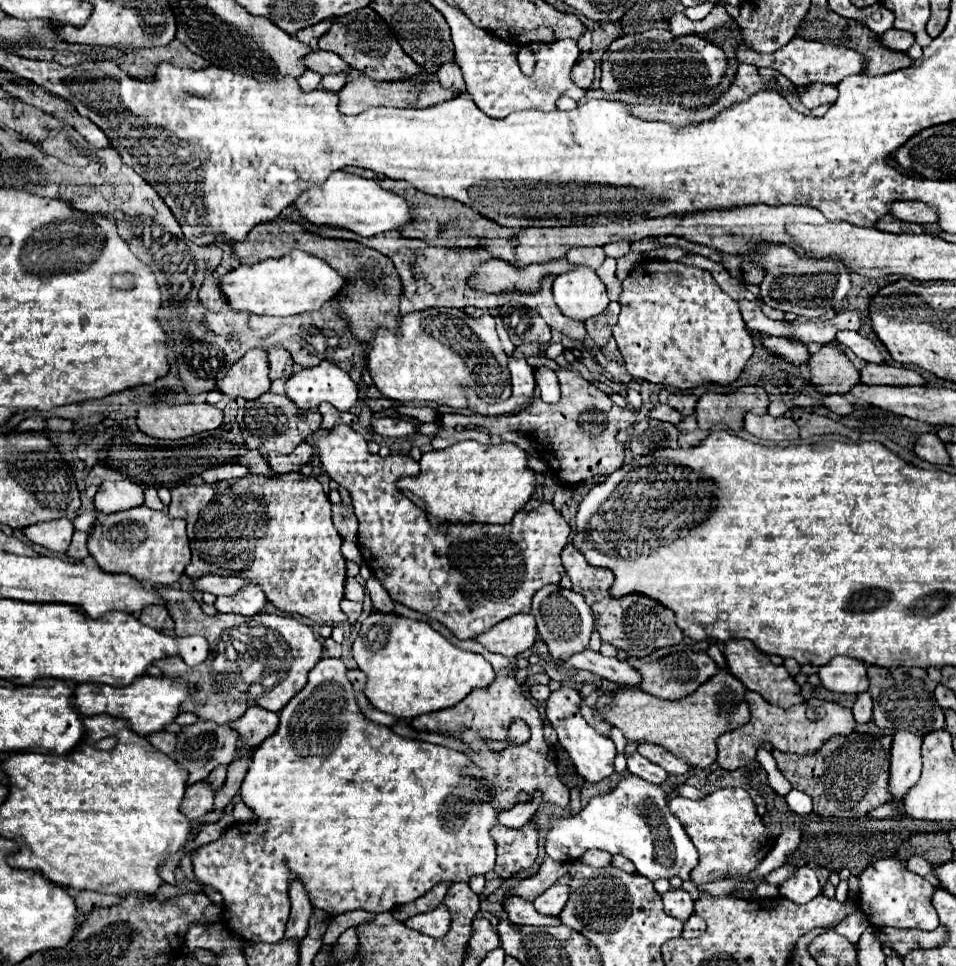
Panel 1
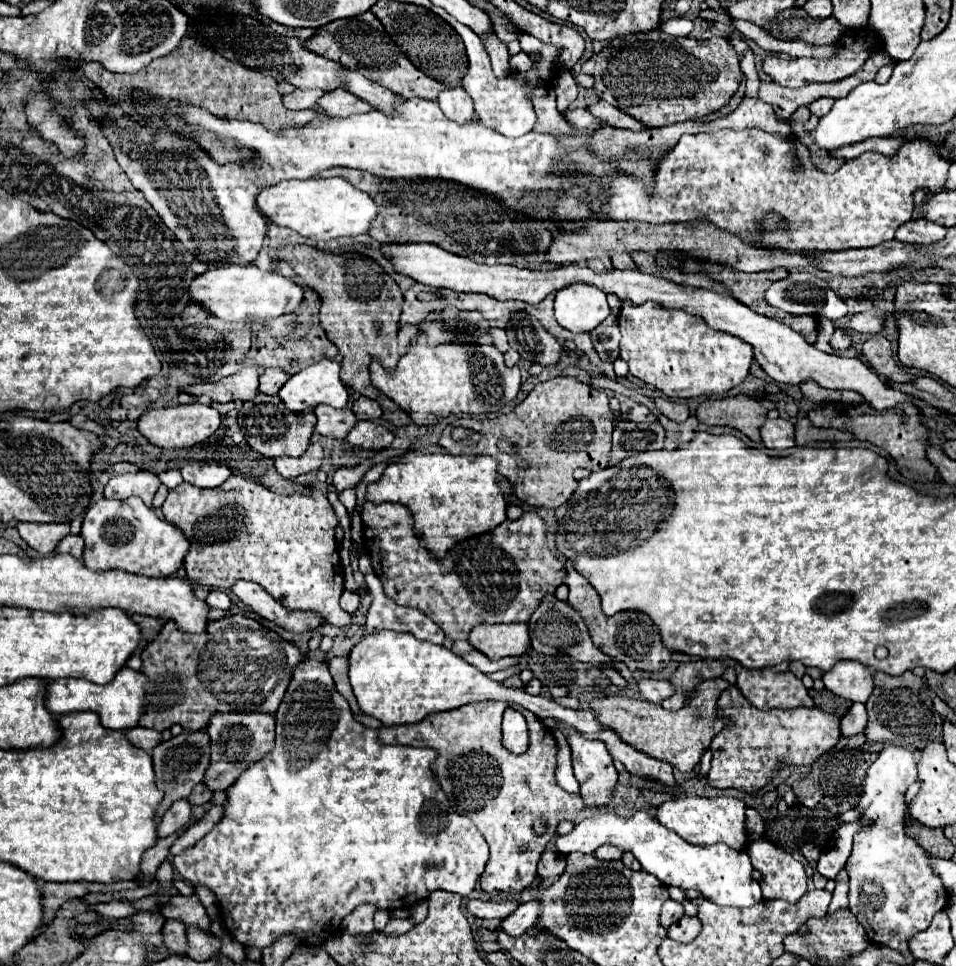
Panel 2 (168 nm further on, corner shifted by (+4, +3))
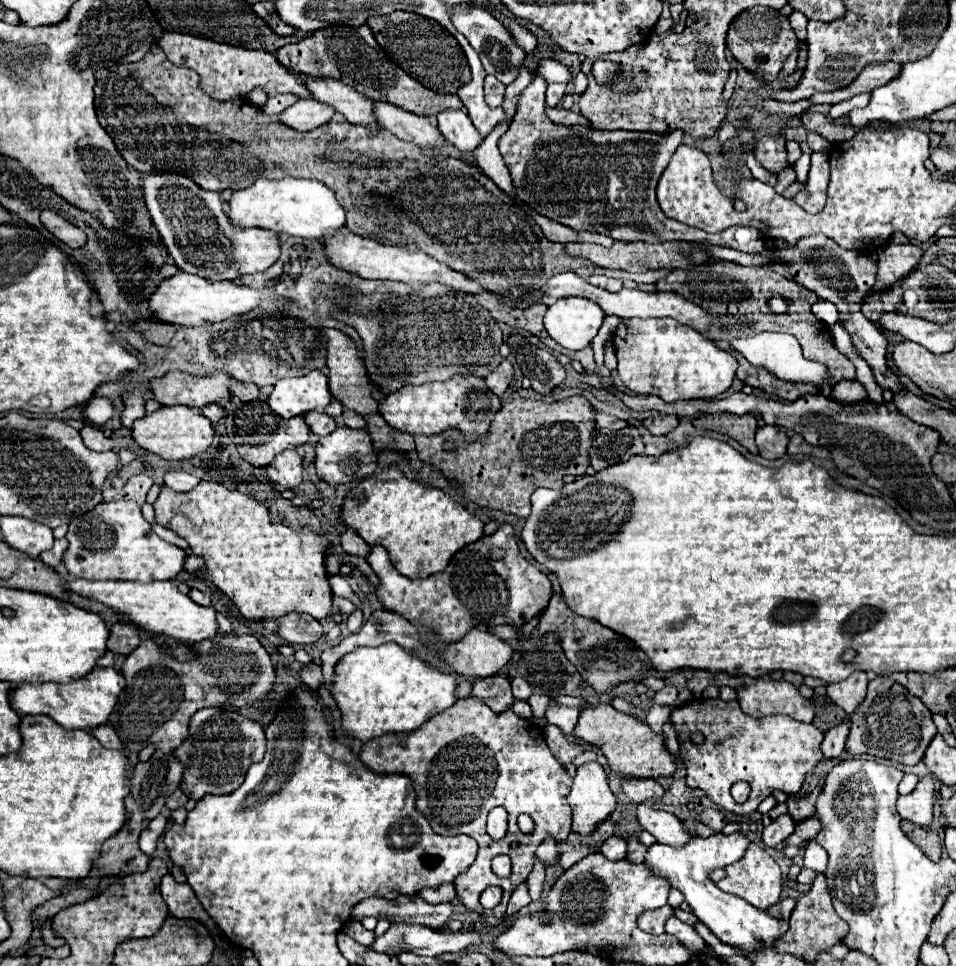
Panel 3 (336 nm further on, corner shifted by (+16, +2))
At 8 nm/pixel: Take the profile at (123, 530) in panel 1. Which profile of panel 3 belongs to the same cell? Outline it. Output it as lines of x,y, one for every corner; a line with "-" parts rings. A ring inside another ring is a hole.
114,501
114,503
100,503
100,505
96,505
96,509
84,513
84,515
80,515
80,517
76,517
76,519
70,523
70,529
68,529
68,533
66,533
66,539
70,541
70,547
68,547
68,551
64,553
64,565
66,565
66,569
68,569
74,577
82,577
82,579
136,579
136,581
160,579
160,581
164,581
164,579
174,579
174,577
184,569
186,553
184,553
180,547
176,547
176,545
172,545
172,543
160,539
160,537
152,531
152,525
142,517
140,507
138,507
134,501

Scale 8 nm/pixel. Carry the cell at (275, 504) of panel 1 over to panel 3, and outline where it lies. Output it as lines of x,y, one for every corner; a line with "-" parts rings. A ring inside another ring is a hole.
200,481
196,489
188,493
178,493
162,487
158,499
154,501
156,523
172,529
176,535
188,541
192,555
204,559
204,569
196,573
196,577
220,589
240,611
242,617
262,621
274,619
290,611
310,613
314,619
324,621
332,615
332,589
328,583
328,573
324,565
328,539
324,531
312,531
310,527
292,529
284,523
276,523
270,519
270,511
260,505
256,499
230,491
214,481

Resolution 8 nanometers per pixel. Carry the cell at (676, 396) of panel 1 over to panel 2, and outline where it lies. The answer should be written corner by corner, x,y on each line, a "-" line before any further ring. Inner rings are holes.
658,396
658,398
654,398
654,404
656,404
656,408
658,408
666,418
670,418
670,420
674,420
674,422
684,422
684,420
690,416
686,404
678,404
678,402
670,400
670,398

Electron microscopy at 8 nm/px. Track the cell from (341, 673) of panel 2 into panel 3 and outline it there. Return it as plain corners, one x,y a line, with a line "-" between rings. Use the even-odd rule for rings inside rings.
308,663
302,671
300,671
300,681
304,681
310,689
320,689
320,685
322,685
322,669
320,669
320,665
316,665
316,663

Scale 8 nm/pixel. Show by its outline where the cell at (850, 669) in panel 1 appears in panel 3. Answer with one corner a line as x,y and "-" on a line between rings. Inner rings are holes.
854,671
844,681
828,683
826,685
826,695
850,715
856,709
856,705
866,697
866,685
868,685
866,673
864,671

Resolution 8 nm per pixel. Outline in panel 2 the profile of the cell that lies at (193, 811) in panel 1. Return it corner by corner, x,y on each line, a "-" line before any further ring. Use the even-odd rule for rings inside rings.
180,800
180,802
172,804
172,808
158,822
158,832
156,832
158,838
166,838
166,836
174,834
176,830
180,830
182,826
186,826
190,822
190,810
192,810
192,806
188,804
188,800

